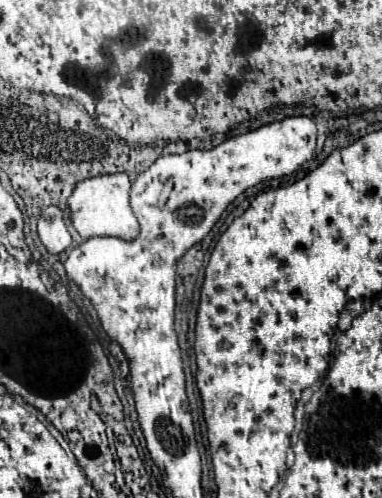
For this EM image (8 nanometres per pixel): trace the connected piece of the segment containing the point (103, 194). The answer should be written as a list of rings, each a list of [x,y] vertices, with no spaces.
[[[102,174],[98,178],[86,178],[74,186],[68,208],[70,222],[82,238],[92,236],[118,236],[124,240],[134,240],[138,236],[138,220],[128,202],[130,178],[126,174]]]

